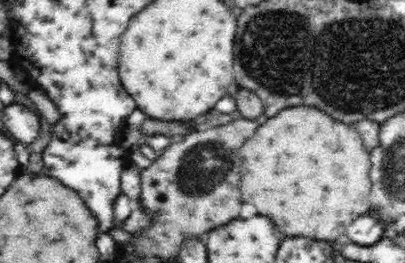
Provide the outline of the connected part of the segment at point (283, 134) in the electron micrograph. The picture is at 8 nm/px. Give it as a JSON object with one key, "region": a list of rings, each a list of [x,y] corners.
{"region":[[[311,106],[290,107],[280,111],[276,117],[268,119],[258,127],[252,139],[248,139],[239,149],[244,163],[242,169],[242,201],[252,203],[260,215],[274,219],[278,231],[288,237],[306,236],[317,240],[341,240],[346,228],[361,215],[372,212],[370,181],[371,161],[360,135],[354,127],[334,121],[320,109]]]}

